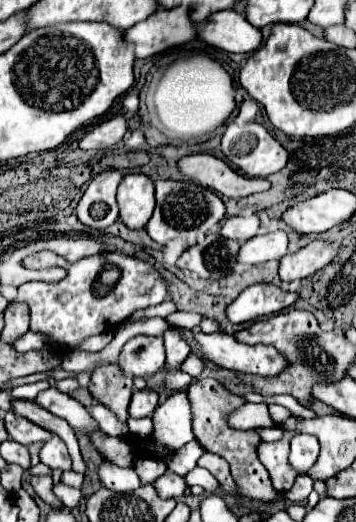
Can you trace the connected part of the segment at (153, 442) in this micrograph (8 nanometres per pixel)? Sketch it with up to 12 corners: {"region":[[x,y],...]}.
{"region":[[186,392],[172,394],[152,416],[142,454],[178,450],[194,438]]}

